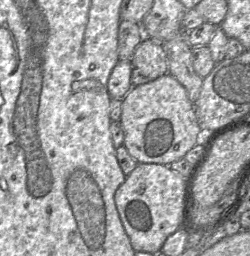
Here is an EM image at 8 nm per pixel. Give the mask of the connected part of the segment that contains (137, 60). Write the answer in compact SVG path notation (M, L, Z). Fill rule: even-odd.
M147 36L136 47L130 61L132 86L148 83L168 73L163 43Z

